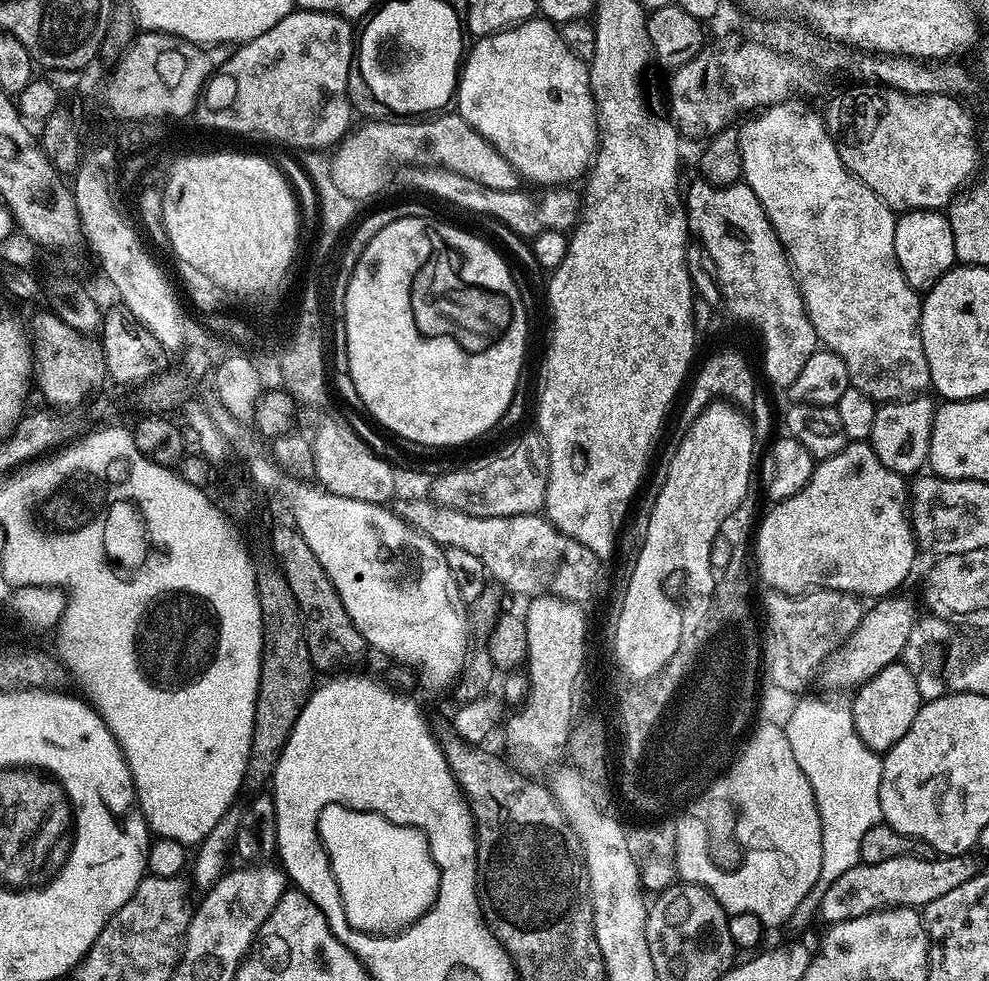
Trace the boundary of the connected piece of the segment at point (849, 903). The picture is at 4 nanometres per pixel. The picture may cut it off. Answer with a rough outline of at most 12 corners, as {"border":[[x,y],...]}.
{"border":[[971,855],[854,865],[822,894],[831,926],[923,909],[973,874]]}

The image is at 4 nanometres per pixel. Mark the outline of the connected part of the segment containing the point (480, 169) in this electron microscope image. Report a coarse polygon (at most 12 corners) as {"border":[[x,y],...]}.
{"border":[[459,114],[357,127],[330,161],[367,201],[374,163],[445,168],[490,190],[520,173]]}

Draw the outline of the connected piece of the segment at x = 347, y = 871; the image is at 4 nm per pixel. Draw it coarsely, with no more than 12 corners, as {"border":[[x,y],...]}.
{"border":[[331,803],[317,832],[347,921],[407,928],[436,901],[423,832]]}

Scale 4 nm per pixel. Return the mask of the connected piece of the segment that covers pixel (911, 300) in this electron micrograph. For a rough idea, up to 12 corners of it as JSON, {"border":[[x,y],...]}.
{"border":[[800,98],[738,128],[742,180],[851,387],[923,393],[897,213]]}

